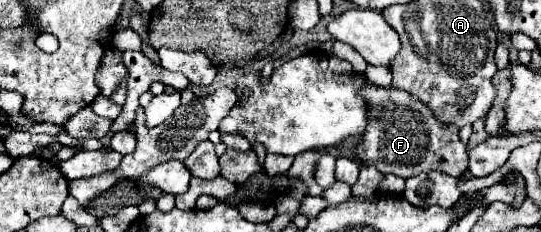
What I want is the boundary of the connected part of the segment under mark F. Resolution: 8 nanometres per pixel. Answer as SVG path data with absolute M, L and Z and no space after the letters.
M367 83L363 95L371 99L371 109L375 111L367 113L371 127L365 133L363 143L357 147L357 155L363 159L365 165L375 165L381 173L393 173L403 179L431 169L449 171L455 177L465 173L469 159L465 143L461 143L457 135L457 127L447 127L439 123L427 109L427 105L423 105L407 91L399 91L393 87L385 89Z

